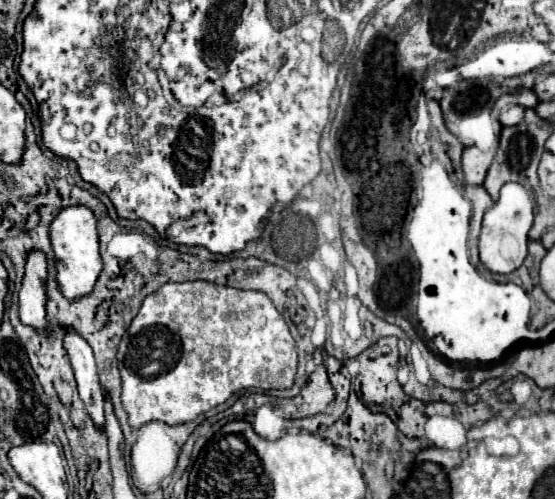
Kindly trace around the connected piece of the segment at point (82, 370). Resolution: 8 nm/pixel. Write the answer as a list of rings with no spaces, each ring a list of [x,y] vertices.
[[[66,333],[64,347],[66,347],[66,351],[70,355],[70,363],[74,367],[80,399],[84,401],[86,411],[88,411],[90,419],[94,421],[94,427],[98,431],[102,431],[102,427],[104,427],[104,387],[98,379],[92,349],[82,337],[76,337],[76,333]]]

